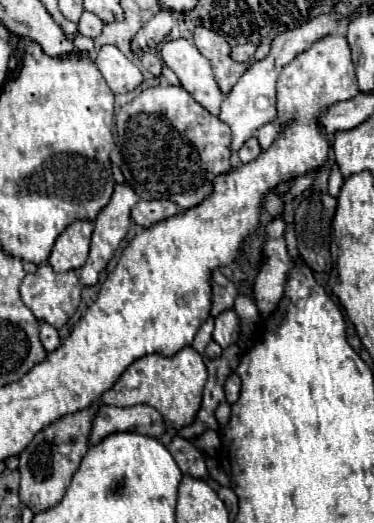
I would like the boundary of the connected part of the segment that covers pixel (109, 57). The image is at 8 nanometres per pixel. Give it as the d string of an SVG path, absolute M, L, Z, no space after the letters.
M102 46L96 58L96 66L114 94L132 92L144 80L140 68L130 62L116 46Z

